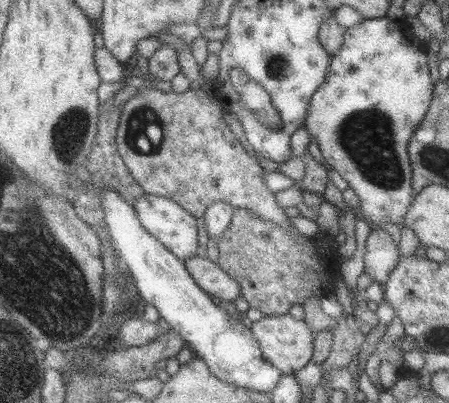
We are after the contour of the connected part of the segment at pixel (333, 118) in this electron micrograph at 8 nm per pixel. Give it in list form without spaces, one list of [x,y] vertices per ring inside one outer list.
[[[389,17],[362,19],[350,29],[344,29],[344,41],[339,47],[339,51],[333,55],[328,63],[328,74],[325,83],[311,96],[307,116],[304,121],[304,127],[313,142],[317,143],[324,163],[329,164],[330,168],[338,172],[343,180],[348,184],[348,188],[355,193],[359,204],[355,210],[356,214],[365,216],[367,222],[375,224],[375,226],[383,226],[383,224],[396,224],[401,229],[403,227],[402,220],[404,214],[407,213],[412,199],[414,198],[412,188],[412,168],[408,159],[408,152],[405,150],[407,142],[411,139],[413,132],[425,117],[432,98],[433,84],[427,67],[427,53],[425,54],[425,46],[413,33],[408,25],[404,22],[398,22]]]

